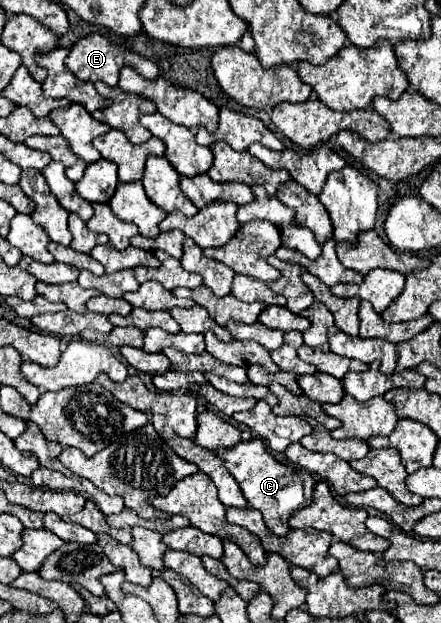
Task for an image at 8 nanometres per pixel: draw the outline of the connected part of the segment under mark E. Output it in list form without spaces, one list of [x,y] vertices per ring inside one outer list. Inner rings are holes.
[[[90,34],[90,36],[78,40],[78,42],[72,46],[72,50],[70,50],[68,58],[66,58],[66,68],[68,68],[78,80],[82,80],[82,82],[98,82],[98,80],[102,80],[104,84],[108,84],[108,86],[112,86],[112,88],[118,86],[118,76],[120,76],[120,70],[122,70],[124,66],[136,68],[136,70],[138,70],[140,74],[144,74],[144,78],[148,78],[148,80],[158,78],[158,66],[156,66],[154,62],[150,62],[150,60],[138,56],[136,52],[132,52],[132,50],[124,48],[124,46],[118,46],[118,44],[110,42],[106,36],[100,36],[100,34]]]

